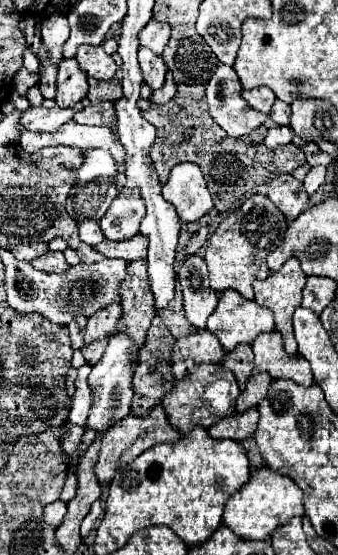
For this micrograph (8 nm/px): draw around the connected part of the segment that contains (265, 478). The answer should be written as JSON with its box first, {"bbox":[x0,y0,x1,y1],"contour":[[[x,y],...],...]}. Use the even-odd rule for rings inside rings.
{"bbox":[224,465,302,539],"contour":[[[266,465],[252,471],[248,483],[242,485],[242,489],[238,489],[224,505],[224,523],[242,539],[266,539],[278,525],[302,515],[302,489],[288,475],[276,473]]]}

